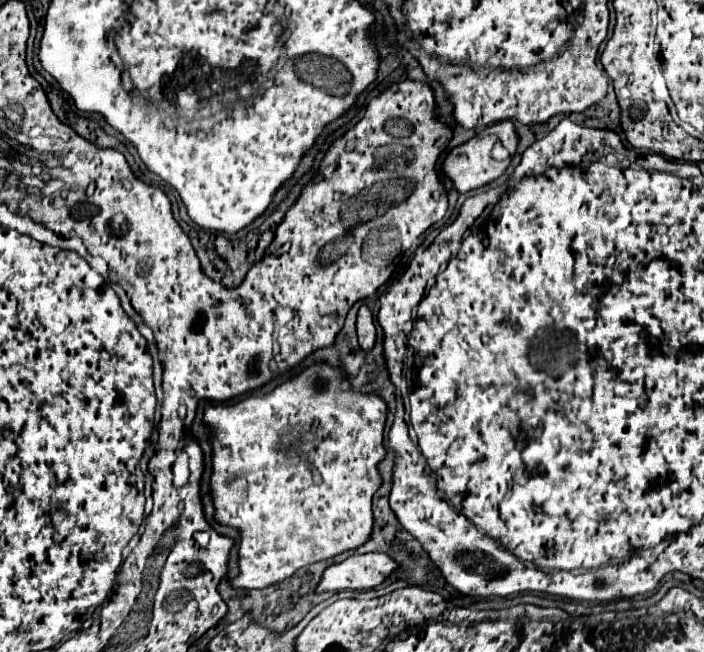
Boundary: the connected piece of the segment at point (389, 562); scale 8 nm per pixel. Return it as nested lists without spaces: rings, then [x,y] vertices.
[[[368,552],[368,554],[354,554],[342,564],[330,566],[320,584],[318,584],[318,594],[322,592],[340,592],[340,590],[362,590],[362,588],[376,588],[380,586],[394,570],[398,564],[394,562],[392,556],[380,554],[380,552]]]

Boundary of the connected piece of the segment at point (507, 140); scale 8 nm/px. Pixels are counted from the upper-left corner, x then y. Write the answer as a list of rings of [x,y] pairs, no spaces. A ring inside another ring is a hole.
[[[498,122],[498,124],[492,124],[488,128],[484,128],[480,134],[476,134],[472,140],[464,142],[462,146],[454,148],[448,158],[444,160],[444,172],[448,174],[448,178],[454,182],[456,190],[458,192],[470,192],[470,190],[476,190],[480,186],[486,186],[490,184],[492,180],[496,180],[498,176],[502,176],[506,172],[506,168],[510,166],[510,160],[494,160],[492,158],[492,148],[494,144],[501,143],[512,156],[515,154],[518,148],[518,134],[516,134],[516,128],[512,122]]]

